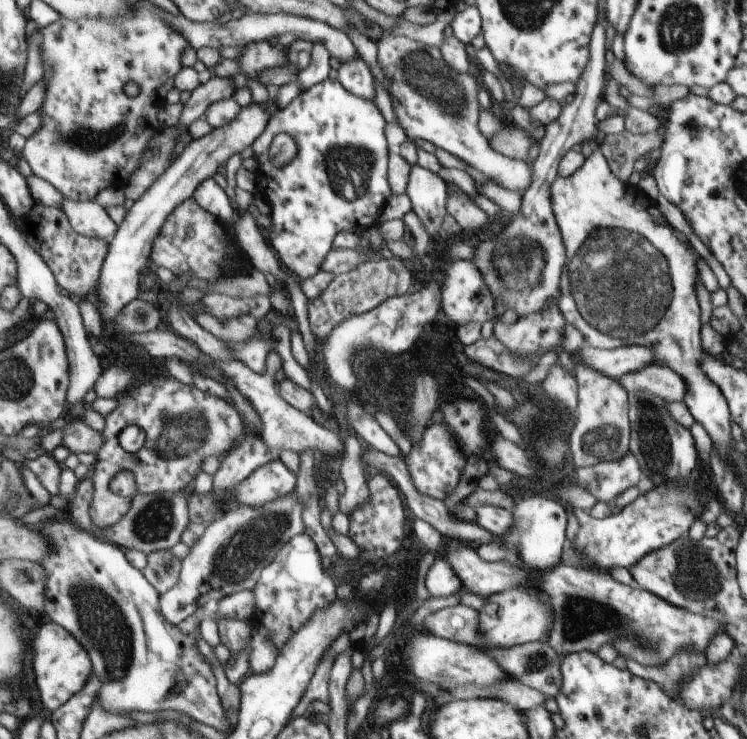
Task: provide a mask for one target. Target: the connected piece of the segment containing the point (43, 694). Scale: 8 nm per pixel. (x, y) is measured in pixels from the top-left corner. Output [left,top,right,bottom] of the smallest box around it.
[33,622,94,714]

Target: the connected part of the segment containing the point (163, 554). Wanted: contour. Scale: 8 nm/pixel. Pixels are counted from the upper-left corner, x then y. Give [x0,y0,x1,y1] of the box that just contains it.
[143,550,183,594]

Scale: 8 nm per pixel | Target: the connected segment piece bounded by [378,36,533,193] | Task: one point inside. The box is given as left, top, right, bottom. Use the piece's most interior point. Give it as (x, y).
(431, 101)

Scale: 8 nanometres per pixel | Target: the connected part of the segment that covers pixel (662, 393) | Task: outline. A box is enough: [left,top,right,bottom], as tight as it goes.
[618,365,685,404]

